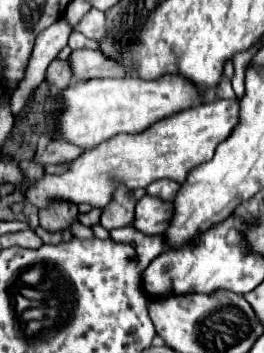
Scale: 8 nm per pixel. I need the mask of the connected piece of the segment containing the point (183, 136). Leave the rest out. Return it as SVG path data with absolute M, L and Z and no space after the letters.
M218 99L206 105L190 107L172 117L158 121L136 135L116 135L94 149L84 151L70 169L62 175L44 175L40 181L32 183L26 197L38 209L44 209L50 201L62 199L72 203L88 203L102 209L114 191L114 179L122 181L128 189L148 187L158 179L172 179L184 183L188 171L196 169L200 163L212 159L218 143L228 139L236 123L240 121L240 101L238 99Z

